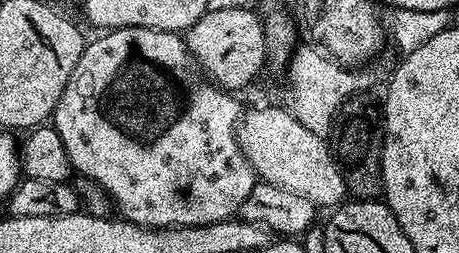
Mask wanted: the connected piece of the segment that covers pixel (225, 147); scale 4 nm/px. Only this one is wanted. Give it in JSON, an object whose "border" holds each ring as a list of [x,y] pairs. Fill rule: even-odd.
{"border":[[[131,25],[125,29],[110,29],[99,34],[97,41],[89,40],[85,44],[82,55],[70,75],[64,88],[64,94],[56,105],[50,121],[58,131],[62,143],[66,147],[72,168],[81,177],[89,177],[104,188],[104,192],[120,208],[119,216],[125,221],[133,221],[150,229],[172,227],[172,217],[176,217],[176,189],[184,189],[184,185],[212,185],[212,161],[236,161],[236,152],[240,149],[238,140],[238,122],[242,117],[242,108],[235,92],[222,89],[213,83],[202,68],[197,54],[188,50],[188,42],[181,34],[151,29],[141,25]]]}

